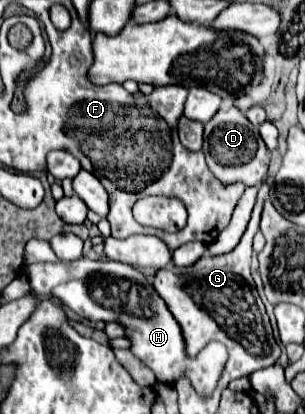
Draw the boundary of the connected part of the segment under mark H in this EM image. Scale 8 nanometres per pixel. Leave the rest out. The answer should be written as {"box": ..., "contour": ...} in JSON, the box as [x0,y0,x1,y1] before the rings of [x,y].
{"box":[25,260,227,398],"contour":[[[75,260],[75,262],[37,262],[37,264],[25,264],[25,272],[29,274],[29,284],[31,290],[39,296],[39,298],[49,298],[55,296],[63,306],[67,306],[69,310],[75,310],[79,316],[87,318],[87,320],[95,320],[95,322],[117,322],[121,326],[127,328],[127,340],[131,342],[131,354],[135,358],[139,358],[141,362],[145,362],[145,366],[149,366],[157,378],[157,382],[169,384],[173,386],[179,378],[187,378],[191,382],[191,386],[195,386],[197,394],[201,394],[203,398],[211,396],[211,392],[217,386],[219,374],[225,368],[227,362],[227,348],[221,342],[209,342],[195,358],[187,358],[185,354],[185,346],[183,346],[183,330],[179,330],[179,322],[175,322],[171,310],[167,310],[167,304],[163,302],[163,298],[159,298],[159,294],[155,294],[155,288],[151,286],[151,280],[147,280],[137,268],[121,264],[121,262],[111,262],[111,260]]]}

